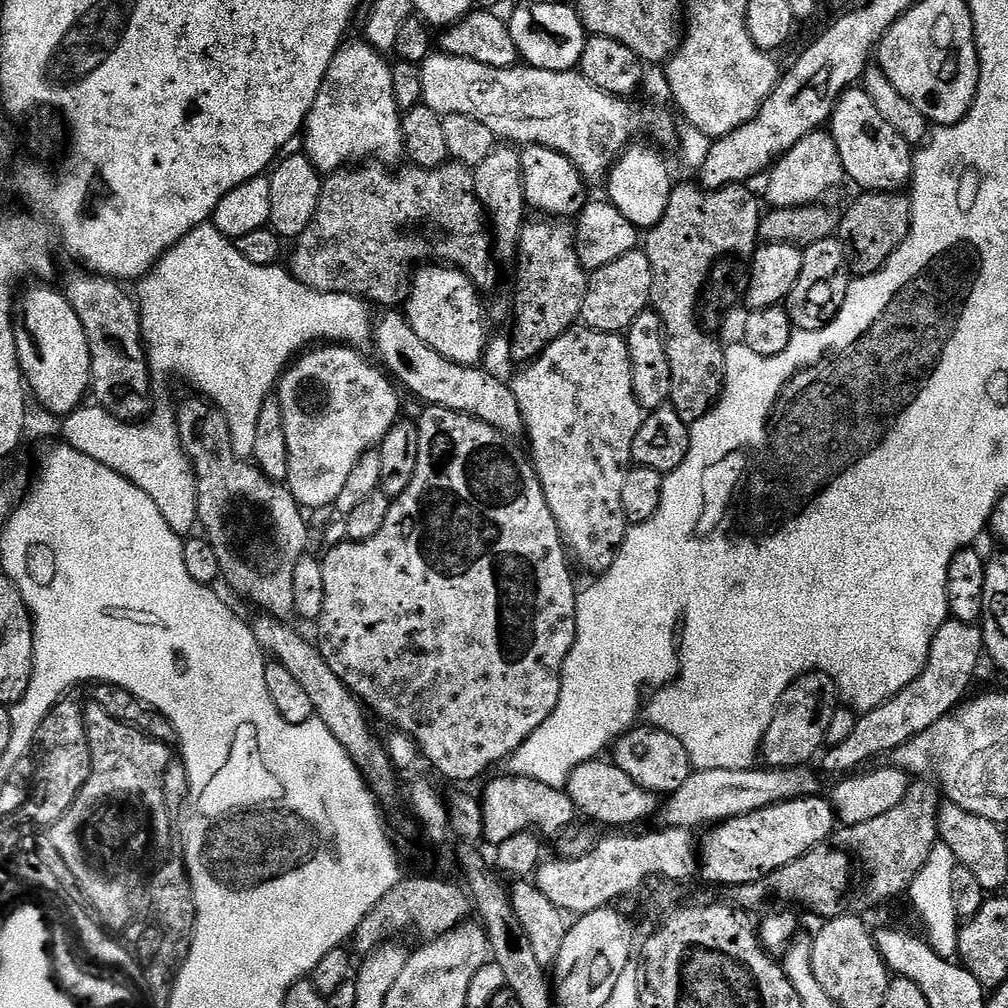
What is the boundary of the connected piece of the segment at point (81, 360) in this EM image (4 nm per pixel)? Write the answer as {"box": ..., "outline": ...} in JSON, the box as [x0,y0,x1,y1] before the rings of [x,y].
{"box":[14,287,92,417],"outline":[[[59,287],[32,288],[24,297],[19,297],[14,308],[14,327],[16,330],[16,353],[20,371],[24,373],[27,387],[36,395],[35,403],[50,410],[58,417],[66,417],[85,403],[84,395],[89,395],[92,387],[90,342],[79,321],[74,307]]]}

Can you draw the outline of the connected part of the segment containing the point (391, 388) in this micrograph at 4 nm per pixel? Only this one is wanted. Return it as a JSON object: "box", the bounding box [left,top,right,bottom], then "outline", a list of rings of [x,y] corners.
{"box":[278,343,401,509],"outline":[[[334,343],[313,347],[305,351],[278,381],[278,399],[284,411],[286,450],[290,450],[290,470],[286,484],[301,509],[335,505],[354,466],[358,466],[366,452],[379,446],[401,419],[397,385],[383,367],[375,368],[360,352],[363,351],[359,347]]]}

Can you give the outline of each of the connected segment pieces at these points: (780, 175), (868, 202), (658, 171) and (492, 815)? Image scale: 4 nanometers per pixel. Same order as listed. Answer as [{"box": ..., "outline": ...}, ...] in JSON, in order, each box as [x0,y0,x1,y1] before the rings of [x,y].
[{"box":[767,130,845,208],"outline":[[[817,130],[802,138],[771,165],[767,176],[769,200],[767,203],[773,208],[797,208],[823,201],[827,197],[824,195],[839,180],[845,179],[838,146],[834,142],[831,131]]]},{"box":[838,192,912,277],"outline":[[[864,192],[840,218],[838,238],[848,259],[848,270],[853,277],[880,272],[889,258],[906,242],[912,228],[912,201],[900,192]]]},{"box":[606,142,674,230],"outline":[[[639,142],[633,143],[612,166],[606,181],[607,199],[638,230],[647,230],[662,222],[662,214],[666,214],[666,202],[674,187],[674,179],[668,173],[664,160],[655,152],[655,147],[647,148]]]},{"box":[480,774,578,846],"outline":[[[503,774],[484,788],[480,800],[480,817],[484,820],[484,840],[495,846],[514,838],[523,832],[535,830],[541,837],[556,836],[564,832],[575,820],[578,813],[574,802],[563,787],[543,784],[525,776]]]}]

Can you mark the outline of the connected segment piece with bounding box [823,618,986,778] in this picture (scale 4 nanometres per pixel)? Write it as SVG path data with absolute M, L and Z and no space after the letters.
M953 618L945 620L938 634L934 634L928 651L928 661L924 663L918 678L914 678L910 686L894 694L882 706L863 713L857 719L850 738L846 738L846 742L831 745L823 753L825 770L833 772L836 778L855 773L876 762L871 760L876 760L879 756L887 757L894 750L898 750L898 746L930 730L934 722L956 711L969 695L968 687L980 668L980 659L983 661L985 656L984 634L975 623L965 624Z

